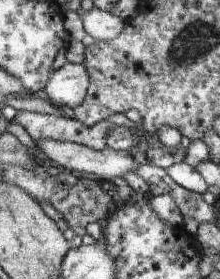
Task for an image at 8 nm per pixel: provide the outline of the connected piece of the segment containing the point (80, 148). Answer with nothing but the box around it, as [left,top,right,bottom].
[37,139,139,180]

